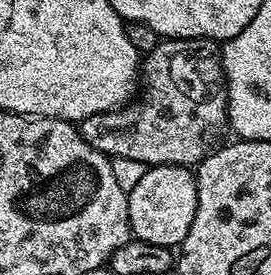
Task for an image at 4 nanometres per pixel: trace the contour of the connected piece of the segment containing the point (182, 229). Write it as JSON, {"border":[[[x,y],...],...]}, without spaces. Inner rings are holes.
{"border":[[[153,164],[142,174],[138,186],[128,191],[128,209],[135,239],[175,249],[190,234],[190,222],[198,210],[196,177],[183,164]]]}

